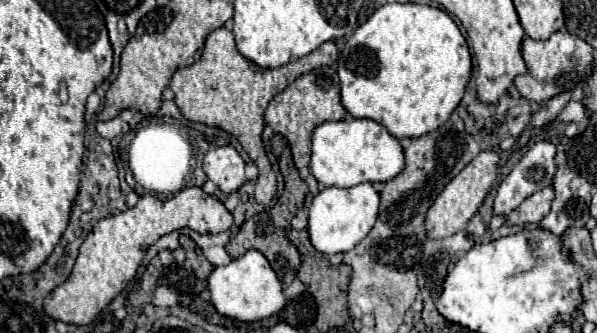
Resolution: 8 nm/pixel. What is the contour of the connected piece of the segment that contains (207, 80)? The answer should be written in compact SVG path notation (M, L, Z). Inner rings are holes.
M219 27L209 33L201 59L189 67L179 69L171 77L169 87L173 89L173 93L175 93L173 101L177 103L177 107L185 119L189 119L193 123L203 123L209 127L219 127L219 129L231 133L241 143L241 147L247 151L247 155L259 167L259 177L255 181L255 201L267 205L275 195L277 179L275 179L275 173L271 171L271 163L269 163L263 143L261 143L261 131L265 127L263 113L265 113L269 101L277 93L281 93L289 83L293 83L299 75L309 73L321 65L335 63L337 55L339 53L337 53L335 43L327 41L327 43L319 45L315 51L311 51L309 55L295 59L283 67L263 68L255 65L253 61L245 59L235 47L233 33L227 31L225 27Z

